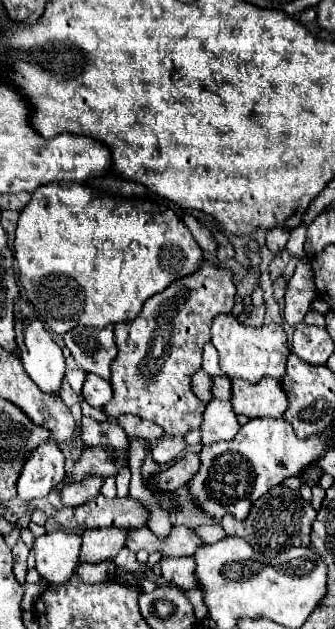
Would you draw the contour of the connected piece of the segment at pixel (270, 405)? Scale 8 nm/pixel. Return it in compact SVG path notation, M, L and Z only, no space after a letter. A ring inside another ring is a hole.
M265 378L257 384L247 380L233 380L233 410L249 418L281 418L289 406L289 398L275 378Z

